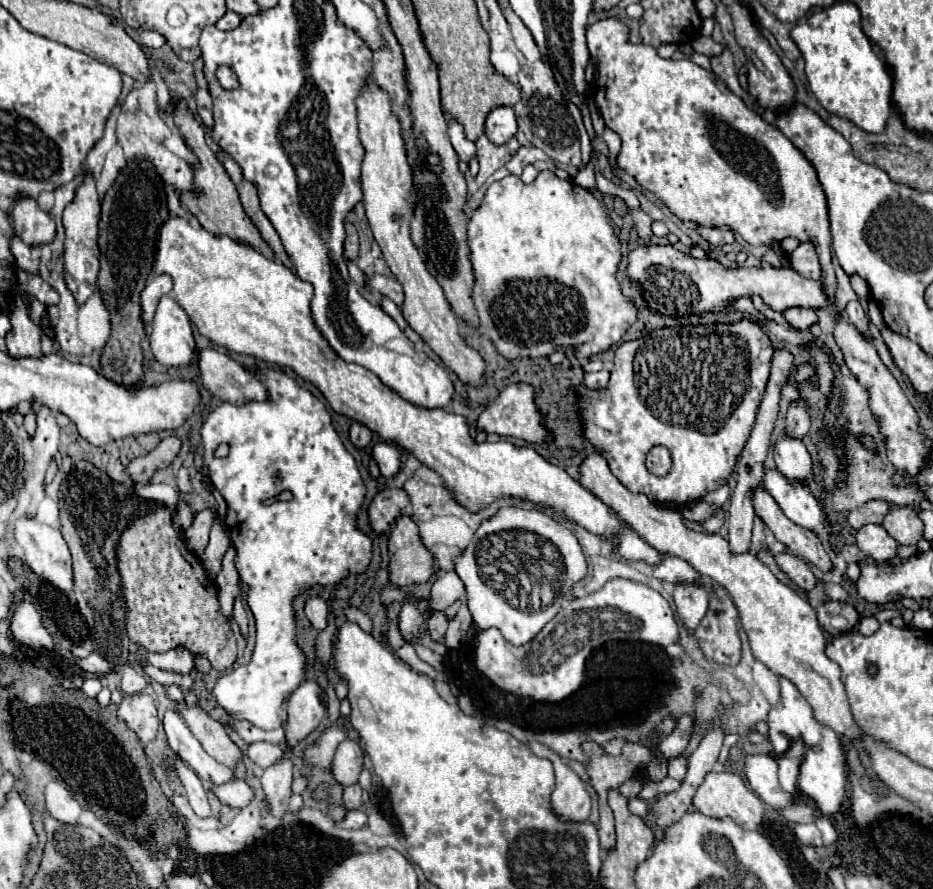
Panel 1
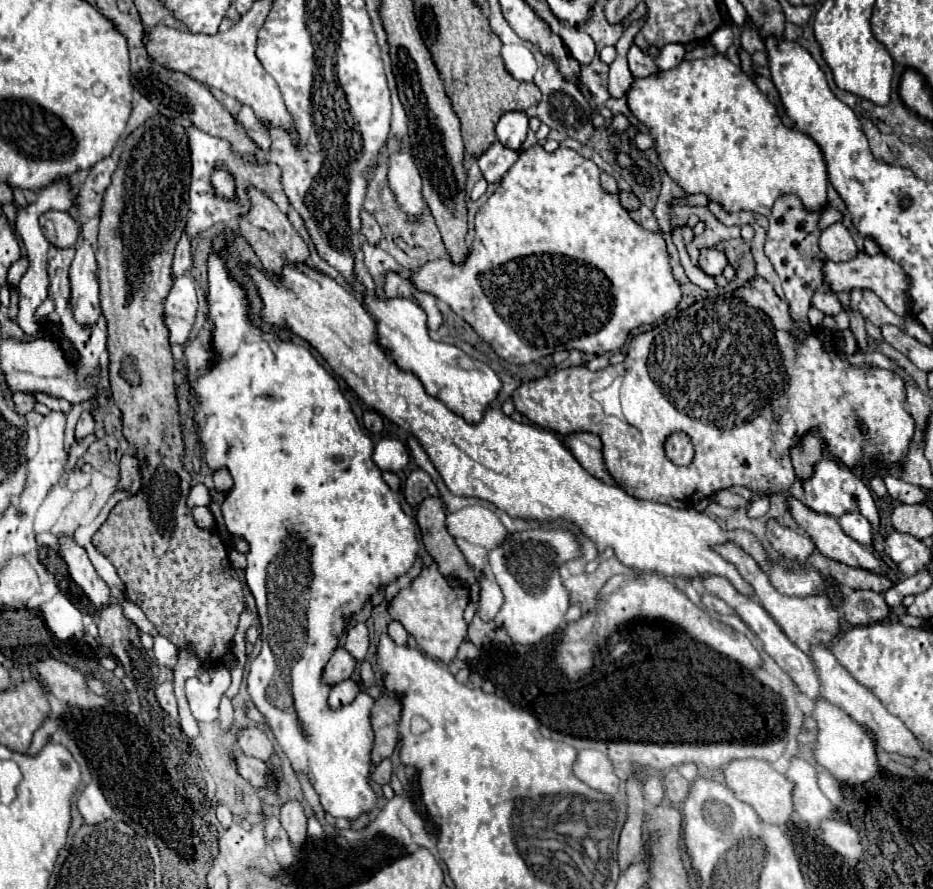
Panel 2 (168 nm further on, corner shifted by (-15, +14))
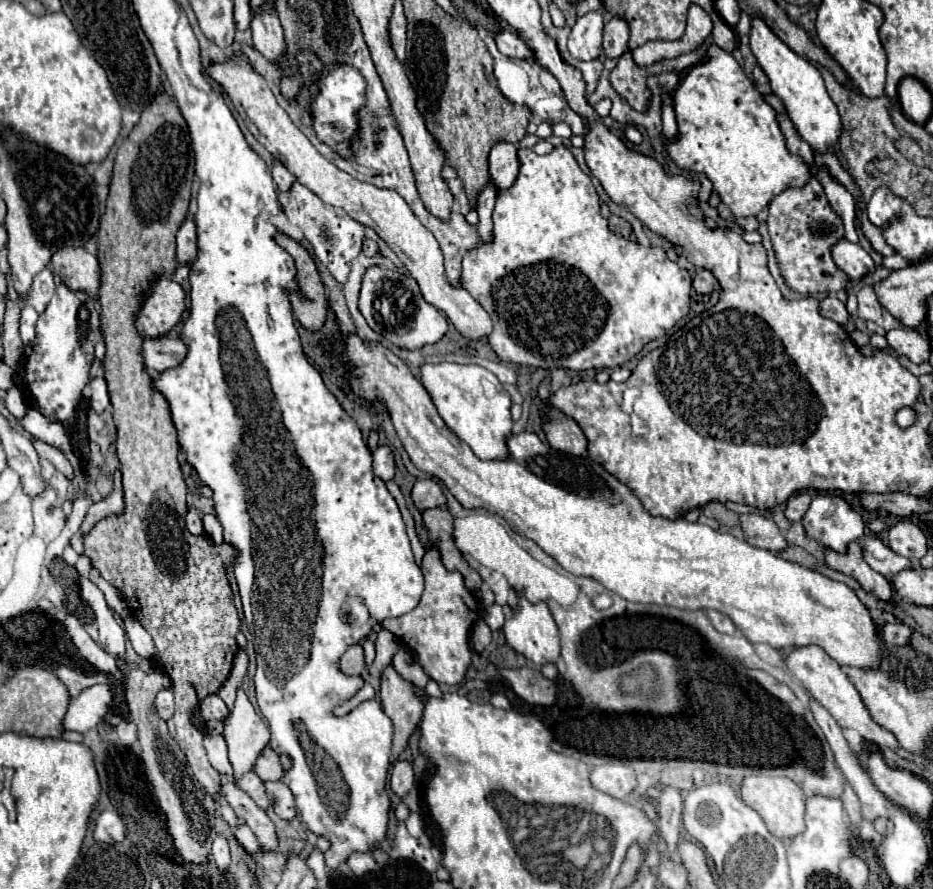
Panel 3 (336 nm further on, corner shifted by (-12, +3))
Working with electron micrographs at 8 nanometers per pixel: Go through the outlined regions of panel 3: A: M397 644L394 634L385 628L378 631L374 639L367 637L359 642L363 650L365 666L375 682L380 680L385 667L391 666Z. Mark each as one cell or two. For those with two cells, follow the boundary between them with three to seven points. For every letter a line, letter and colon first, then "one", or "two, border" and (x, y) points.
A: two, border (374, 639), (373, 661), (367, 666)

